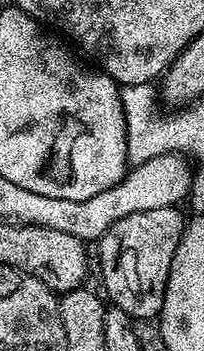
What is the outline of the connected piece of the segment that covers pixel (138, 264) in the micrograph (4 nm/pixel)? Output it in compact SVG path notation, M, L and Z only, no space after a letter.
M179 207L163 208L162 210L142 210L142 214L130 214L128 218L122 218L106 230L106 234L98 241L100 247L100 276L104 279L103 291L108 291L107 299L115 307L121 308L133 321L155 321L162 310L162 302L166 294L166 282L170 262L174 258L174 250L178 250L180 235L184 229L185 217L180 217Z

